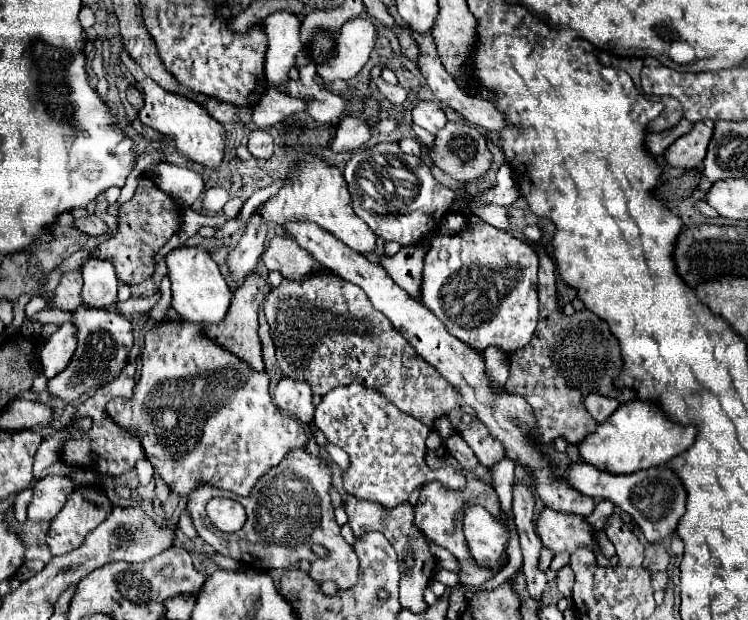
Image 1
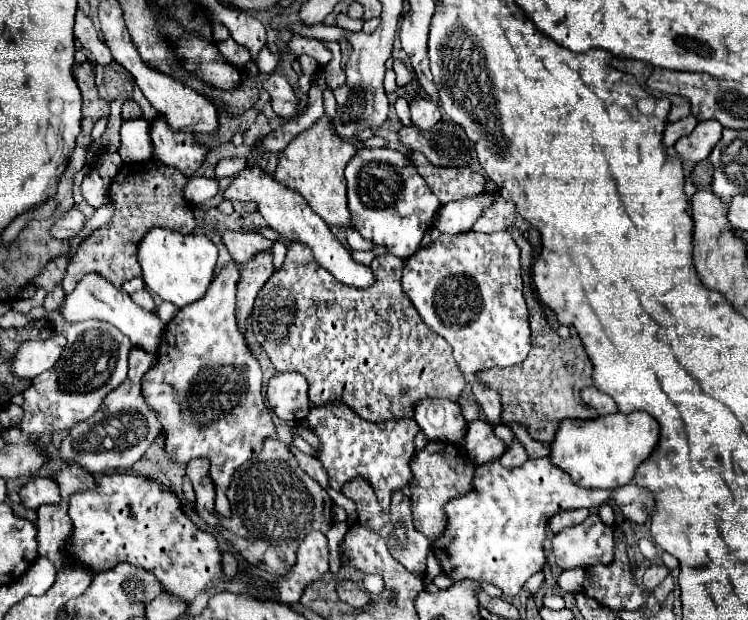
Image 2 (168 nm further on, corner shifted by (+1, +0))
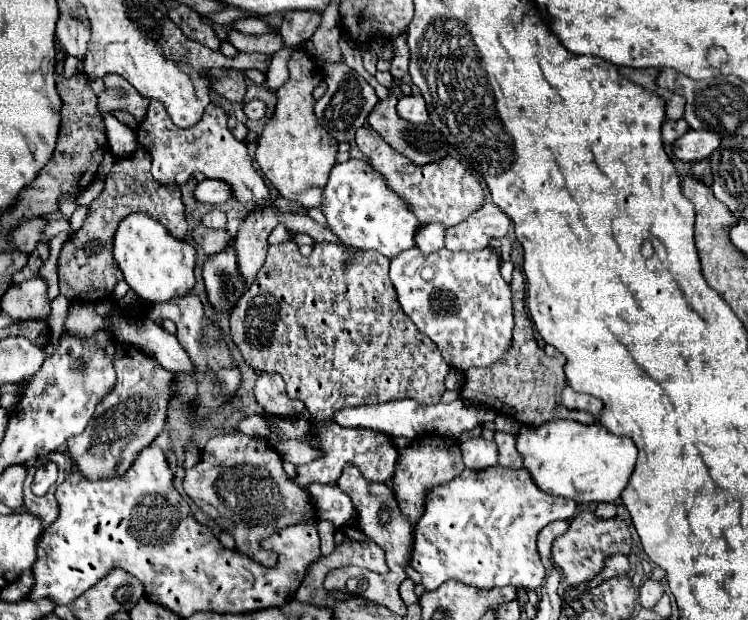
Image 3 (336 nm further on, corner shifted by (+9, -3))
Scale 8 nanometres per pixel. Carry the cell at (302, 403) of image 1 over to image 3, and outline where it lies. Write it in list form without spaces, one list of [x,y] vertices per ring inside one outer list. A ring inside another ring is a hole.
[[[260,372],[256,378],[254,394],[268,414],[280,414],[280,416],[294,418],[296,414],[302,414],[304,410],[304,404],[300,400],[288,398],[284,390],[284,380],[280,378],[280,374]]]

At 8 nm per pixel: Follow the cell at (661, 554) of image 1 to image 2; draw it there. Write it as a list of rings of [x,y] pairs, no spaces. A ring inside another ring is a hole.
[[[660,563],[648,565],[646,571],[644,571],[644,587],[646,587],[648,591],[652,591],[668,573],[670,573],[670,571],[668,571],[664,565],[660,565]]]

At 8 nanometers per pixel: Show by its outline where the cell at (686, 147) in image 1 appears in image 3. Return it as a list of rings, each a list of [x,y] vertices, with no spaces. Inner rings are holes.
[[[688,130],[682,138],[672,144],[672,152],[682,162],[696,162],[710,158],[720,146],[720,136],[708,130]]]

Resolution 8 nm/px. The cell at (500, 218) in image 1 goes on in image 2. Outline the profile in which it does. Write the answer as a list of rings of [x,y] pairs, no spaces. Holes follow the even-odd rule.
[[[510,225],[506,229],[516,245],[522,251],[522,279],[524,279],[524,297],[530,311],[530,331],[532,331],[532,351],[530,355],[512,367],[496,367],[492,371],[482,371],[476,377],[482,379],[490,389],[496,389],[502,397],[502,423],[520,423],[526,427],[530,437],[540,443],[552,443],[560,421],[564,419],[588,419],[588,413],[584,409],[584,403],[580,399],[578,389],[586,387],[586,383],[592,381],[592,361],[584,349],[584,343],[578,335],[572,335],[568,339],[562,339],[546,321],[546,315],[542,311],[542,305],[534,293],[532,287],[532,255],[534,249],[530,241],[514,227]]]

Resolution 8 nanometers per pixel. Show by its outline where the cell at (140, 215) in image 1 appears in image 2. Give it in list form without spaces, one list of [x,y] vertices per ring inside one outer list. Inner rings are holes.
[[[156,159],[144,163],[126,163],[110,185],[110,199],[116,207],[116,213],[106,227],[94,231],[78,247],[68,263],[68,273],[62,283],[64,291],[70,293],[76,283],[90,271],[102,273],[116,287],[122,287],[124,281],[142,275],[142,267],[138,263],[138,243],[146,235],[146,231],[154,227],[178,231],[182,235],[192,233],[196,227],[196,219],[190,203],[184,201],[184,197],[180,195],[180,187],[184,185],[184,181],[186,177],[180,171],[176,171],[174,167],[166,167]]]

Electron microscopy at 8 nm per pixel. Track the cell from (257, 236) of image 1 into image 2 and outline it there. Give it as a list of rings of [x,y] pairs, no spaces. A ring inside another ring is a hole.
[[[230,261],[214,277],[208,295],[200,299],[200,303],[192,303],[192,307],[184,307],[178,311],[178,315],[166,325],[162,333],[162,347],[158,351],[156,363],[142,379],[142,395],[164,427],[168,457],[180,465],[196,457],[208,457],[210,479],[214,481],[216,491],[218,487],[222,487],[224,493],[232,483],[234,471],[242,463],[254,459],[262,451],[264,441],[276,433],[272,413],[268,411],[260,395],[262,369],[236,327],[234,307],[240,273],[242,265]]]

